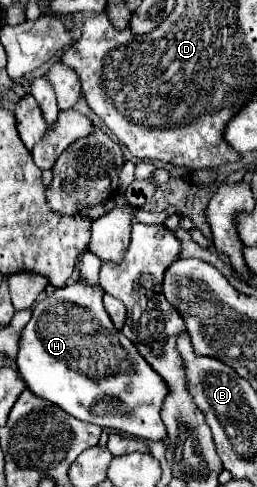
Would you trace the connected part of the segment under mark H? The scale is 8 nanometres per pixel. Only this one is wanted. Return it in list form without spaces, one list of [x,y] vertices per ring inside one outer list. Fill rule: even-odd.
[[[77,280],[39,300],[33,308],[31,320],[19,336],[17,372],[35,396],[63,408],[77,420],[91,422],[101,428],[115,428],[143,440],[165,440],[167,432],[159,412],[167,396],[167,386],[143,356],[139,356],[135,344],[131,344],[131,340],[113,326],[107,310],[103,308],[103,294],[105,292],[101,288],[93,288],[83,280]]]

